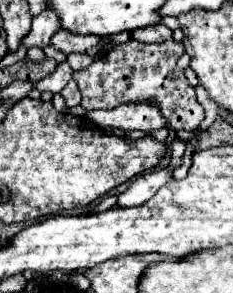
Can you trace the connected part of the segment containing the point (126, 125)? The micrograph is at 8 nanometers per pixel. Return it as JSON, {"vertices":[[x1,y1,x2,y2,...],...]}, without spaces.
{"vertices":[[150,101,124,103,112,111,90,111,86,113,86,117,100,127,112,127,122,131,138,129,144,133,154,133,156,129,162,129,168,125,160,109]]}

